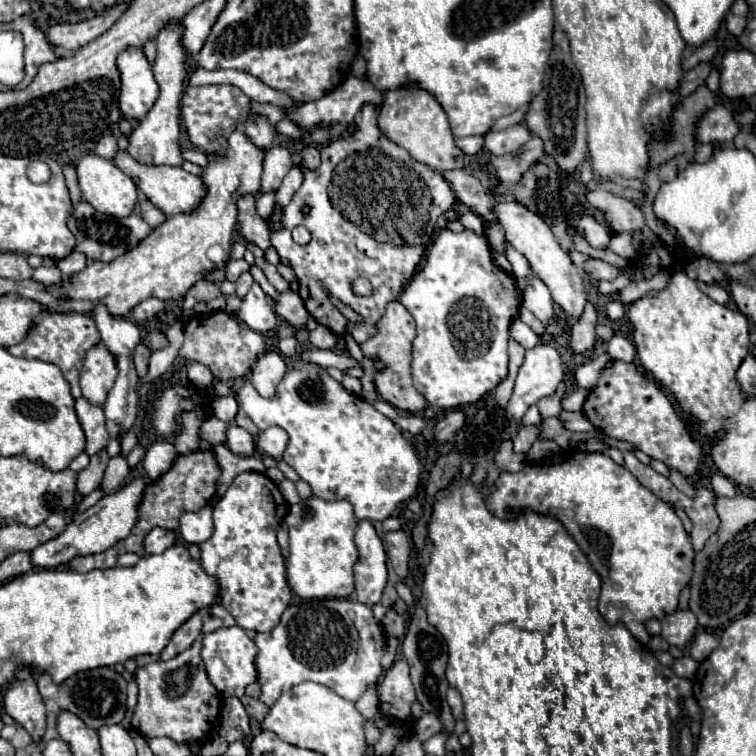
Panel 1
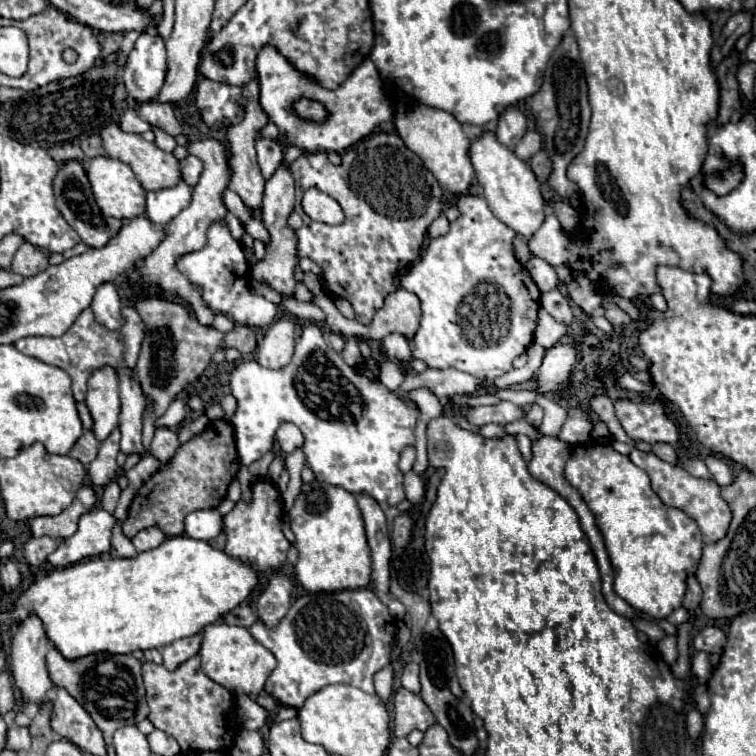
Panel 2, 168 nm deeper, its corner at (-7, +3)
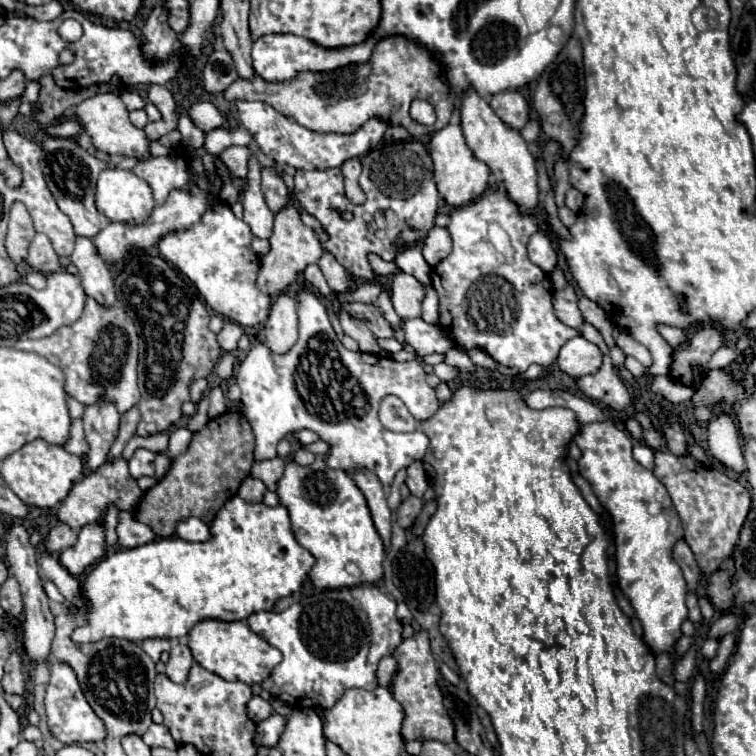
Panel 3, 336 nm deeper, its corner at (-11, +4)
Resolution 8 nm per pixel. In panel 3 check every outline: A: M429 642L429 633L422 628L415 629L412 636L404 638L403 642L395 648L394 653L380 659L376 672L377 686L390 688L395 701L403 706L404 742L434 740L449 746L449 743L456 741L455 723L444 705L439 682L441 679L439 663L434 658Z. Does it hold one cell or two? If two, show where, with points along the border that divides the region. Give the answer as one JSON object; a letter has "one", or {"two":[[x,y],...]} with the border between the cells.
{"A":{"two":[[392,654],[396,662],[396,670],[391,679],[390,687]]}}

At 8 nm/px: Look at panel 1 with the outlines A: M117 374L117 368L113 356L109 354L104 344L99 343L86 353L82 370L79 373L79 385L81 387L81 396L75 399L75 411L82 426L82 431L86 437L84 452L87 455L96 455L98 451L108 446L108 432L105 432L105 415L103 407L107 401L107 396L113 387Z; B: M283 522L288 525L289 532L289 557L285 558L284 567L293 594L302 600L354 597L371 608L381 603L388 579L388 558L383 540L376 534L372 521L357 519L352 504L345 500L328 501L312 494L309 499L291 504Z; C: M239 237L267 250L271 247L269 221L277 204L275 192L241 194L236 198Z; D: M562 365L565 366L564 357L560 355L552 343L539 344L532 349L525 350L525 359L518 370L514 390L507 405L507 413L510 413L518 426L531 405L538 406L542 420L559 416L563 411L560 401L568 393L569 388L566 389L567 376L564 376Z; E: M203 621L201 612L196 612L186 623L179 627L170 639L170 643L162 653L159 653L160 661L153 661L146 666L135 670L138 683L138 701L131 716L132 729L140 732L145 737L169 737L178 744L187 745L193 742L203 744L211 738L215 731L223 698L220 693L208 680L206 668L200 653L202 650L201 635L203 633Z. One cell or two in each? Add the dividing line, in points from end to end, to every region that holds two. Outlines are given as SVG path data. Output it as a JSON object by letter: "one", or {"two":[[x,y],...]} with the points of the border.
{"A":{"two":[[81,395],[89,403],[102,408]]},"B":{"two":[[359,520],[354,531],[354,544],[358,553],[356,562],[353,565],[354,596]]},"C":{"two":[[257,194],[255,209],[261,216],[268,219]]},"D":{"two":[[565,379],[551,394],[542,396],[534,404]]},"E":{"two":[[200,638],[182,652],[167,660],[160,661]]}}

